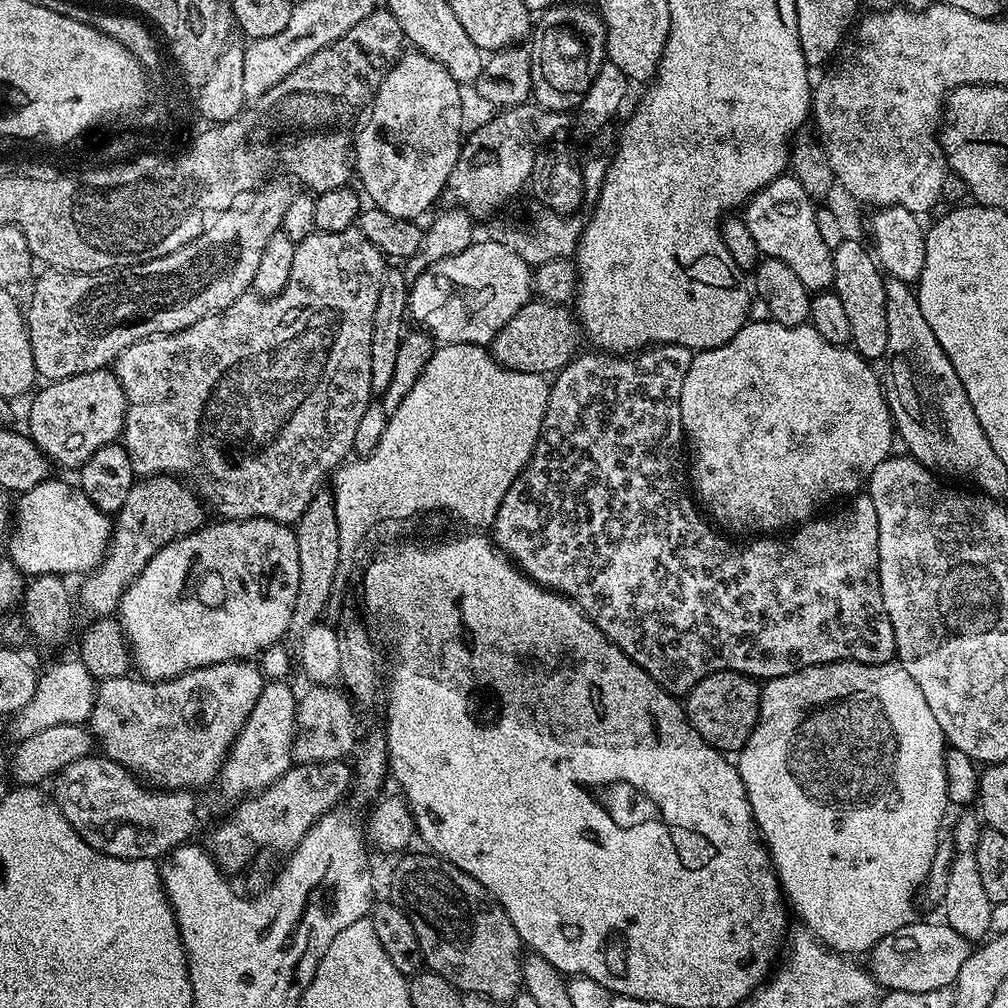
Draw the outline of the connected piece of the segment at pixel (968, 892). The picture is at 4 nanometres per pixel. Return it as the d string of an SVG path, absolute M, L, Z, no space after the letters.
M964 816L957 822L956 834L954 834L955 856L953 865L950 866L950 878L946 883L946 894L942 901L943 919L969 942L983 941L992 928L994 905L990 902L990 898L986 898L986 889L982 886L982 877L978 874L978 862L975 854L976 843L981 831L982 824L976 816L975 818Z

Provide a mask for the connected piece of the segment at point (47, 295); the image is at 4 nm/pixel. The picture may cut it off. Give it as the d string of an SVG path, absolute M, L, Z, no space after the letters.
M252 208L249 212L240 211L221 212L201 236L150 262L110 272L45 271L45 276L37 282L32 292L28 308L26 304L28 348L34 358L37 377L51 382L108 368L116 357L134 346L134 342L145 340L147 336L189 328L210 314L220 314L226 310L226 306L252 288L254 270L258 270L266 242L270 242L272 235L281 231L280 210L267 212L264 208Z

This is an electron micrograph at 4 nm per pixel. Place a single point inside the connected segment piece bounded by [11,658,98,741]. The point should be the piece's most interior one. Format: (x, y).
(65, 694)

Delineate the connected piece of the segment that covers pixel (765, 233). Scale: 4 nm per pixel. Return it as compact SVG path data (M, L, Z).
M785 174L774 178L774 182L755 192L742 212L742 219L746 222L746 226L750 226L750 234L754 242L758 242L760 253L769 260L786 262L786 266L790 266L790 270L798 274L802 286L806 286L812 294L831 289L834 285L834 258L832 257L834 249L826 246L826 241L820 236L816 209L817 205L806 194L806 190L802 190L802 182L798 182L798 178L794 175Z

